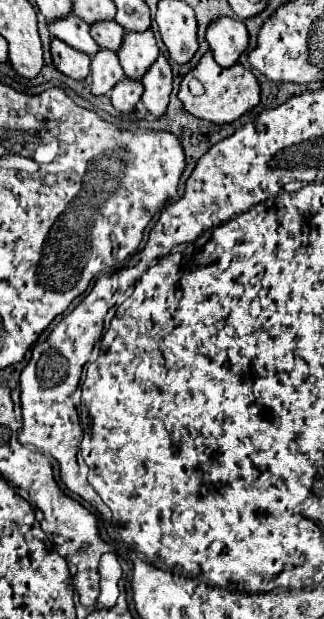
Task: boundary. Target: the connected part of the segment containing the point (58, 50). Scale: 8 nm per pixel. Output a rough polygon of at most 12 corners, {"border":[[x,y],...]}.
{"border":[[53,38],[51,56],[59,72],[85,80],[91,58]]}

